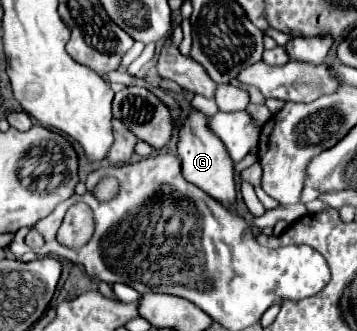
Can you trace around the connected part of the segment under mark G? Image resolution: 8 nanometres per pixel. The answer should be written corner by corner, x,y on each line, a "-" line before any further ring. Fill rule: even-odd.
192,109
188,119
184,119
184,123
180,125
178,157
182,159
182,175
186,181
194,183
196,187
204,189
214,199
224,203
226,207
230,207
230,203
236,197
234,163
232,163
228,151
224,151
224,143
220,143
220,139
216,139
216,135
212,135
212,131
208,131
208,117
204,113
200,113
198,109

